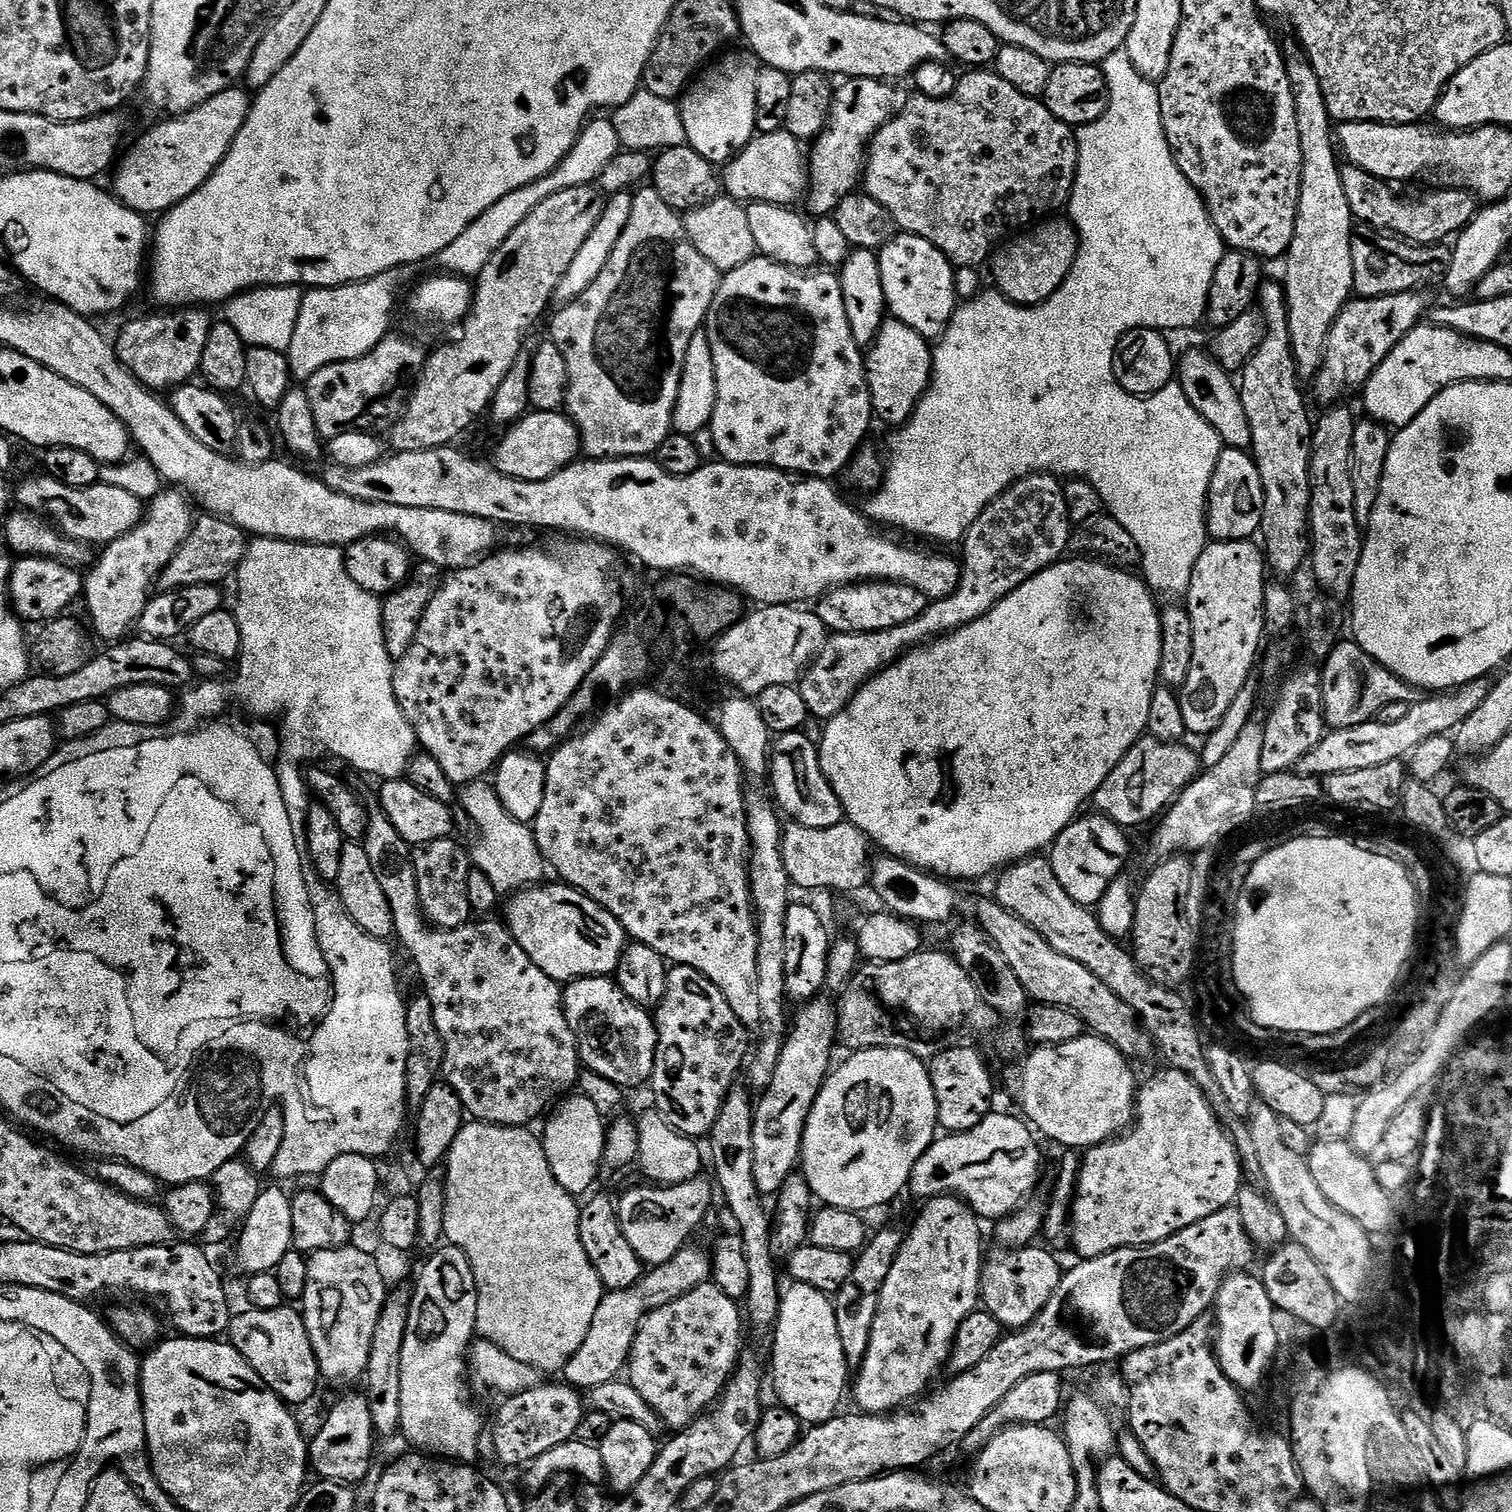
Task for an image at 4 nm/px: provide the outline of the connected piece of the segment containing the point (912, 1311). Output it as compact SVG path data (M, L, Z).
M942 1195L942 1196L936 1196L930 1200L927 1201L923 1205L924 1208L920 1212L920 1217L917 1218L916 1221L912 1224L912 1229L907 1229L906 1235L904 1237L904 1241L902 1242L902 1246L898 1250L898 1258L894 1258L894 1266L890 1266L890 1274L886 1274L886 1282L882 1282L882 1294L878 1298L878 1314L874 1314L874 1330L870 1330L870 1350L866 1350L866 1354L864 1355L864 1360L861 1362L861 1364L858 1366L858 1371L860 1372L857 1374L855 1373L854 1376L854 1386L856 1382L856 1404L861 1413L864 1414L887 1414L889 1412L895 1412L896 1409L904 1407L905 1404L925 1395L929 1391L930 1386L928 1386L928 1383L931 1382L932 1379L935 1378L936 1375L940 1372L940 1367L947 1365L950 1360L950 1353L952 1350L953 1343L955 1341L956 1335L958 1334L958 1330L962 1326L962 1322L967 1318L971 1312L977 1311L978 1305L981 1303L980 1298L980 1273L982 1271L982 1265L986 1259L986 1251L984 1252L984 1244L982 1241L980 1241L980 1225L981 1221L978 1219L975 1212L973 1212L967 1204L964 1203L962 1199L959 1198L959 1196L955 1195Z

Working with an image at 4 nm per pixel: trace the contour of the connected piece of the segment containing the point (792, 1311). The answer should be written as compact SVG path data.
M793 1281L783 1291L779 1317L773 1329L770 1382L775 1399L790 1409L801 1423L825 1424L839 1413L840 1402L850 1382L850 1365L838 1335L836 1307L825 1292Z

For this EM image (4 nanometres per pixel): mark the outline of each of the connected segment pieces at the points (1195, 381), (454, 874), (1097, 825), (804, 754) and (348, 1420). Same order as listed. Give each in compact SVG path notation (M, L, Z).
M1192 348L1178 360L1178 383L1186 394L1190 406L1214 426L1221 441L1230 448L1247 449L1252 443L1250 422L1246 422L1246 410L1242 410L1242 398L1238 391L1237 381L1213 358L1211 351Z
M456 838L439 840L438 842L426 842L412 849L412 861L414 862L414 874L418 878L418 898L424 911L424 919L429 924L442 928L460 928L473 919L474 913L470 906L470 898L466 898L466 878L474 870L470 859L469 849L463 848Z
M1099 814L1081 815L1073 820L1052 844L1050 861L1058 882L1070 898L1087 906L1099 905L1106 894L1110 882L1125 871L1124 863L1128 860L1128 840L1125 829L1113 820Z
M803 731L781 733L772 744L768 779L772 782L777 809L793 823L808 829L829 829L845 819L841 800L833 792L821 769L819 747Z
M367 1395L348 1396L333 1406L322 1428L309 1441L309 1465L321 1479L358 1484L370 1470L377 1438Z

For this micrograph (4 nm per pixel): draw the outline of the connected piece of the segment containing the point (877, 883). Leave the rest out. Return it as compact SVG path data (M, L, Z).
M880 854L877 860L875 857L871 861L870 888L871 891L876 891L877 898L884 903L881 905L892 915L913 921L920 926L944 924L955 912L964 908L963 898L952 889L955 887L949 881L887 854Z

